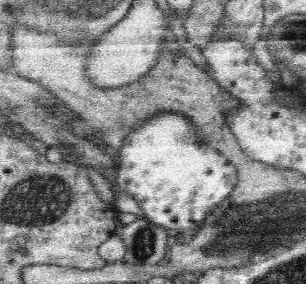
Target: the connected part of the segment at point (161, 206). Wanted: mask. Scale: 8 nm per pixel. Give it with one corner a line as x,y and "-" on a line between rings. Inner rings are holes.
182,117
153,118
150,125
142,125
131,132
121,149
118,185
140,204
145,219
167,228
177,237
184,231
194,231
210,215
207,213
212,207
222,205
234,189
238,174
224,156
214,153
214,149
194,145
190,121
182,121

